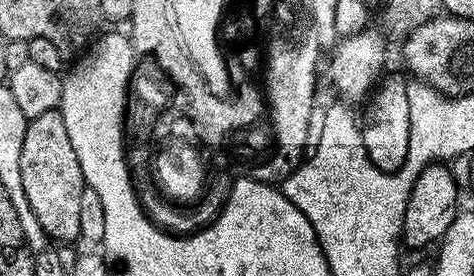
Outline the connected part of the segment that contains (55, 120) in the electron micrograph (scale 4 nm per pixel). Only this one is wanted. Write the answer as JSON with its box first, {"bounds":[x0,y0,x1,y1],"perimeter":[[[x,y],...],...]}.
{"bounds":[16,110,87,244],"perimeter":[[[61,110],[40,113],[40,117],[27,122],[24,145],[16,157],[20,161],[20,181],[24,181],[28,205],[44,233],[59,244],[77,240],[81,233],[80,197],[87,185]]]}

